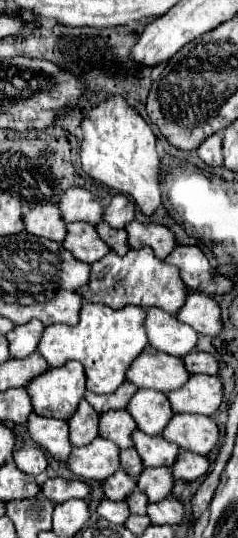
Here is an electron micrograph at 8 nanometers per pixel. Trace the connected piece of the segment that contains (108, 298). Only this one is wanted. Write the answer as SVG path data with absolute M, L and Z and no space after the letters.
M139 248L139 250L129 250L125 256L109 252L107 256L91 264L89 282L79 290L79 294L87 302L89 300L101 302L111 308L121 308L125 304L135 304L141 308L157 306L169 314L175 314L183 306L187 290L177 270L173 270L173 266L155 258L155 254L149 248Z

